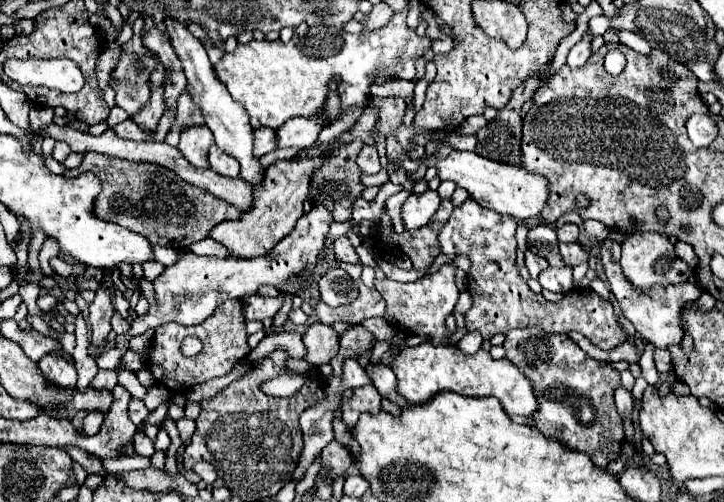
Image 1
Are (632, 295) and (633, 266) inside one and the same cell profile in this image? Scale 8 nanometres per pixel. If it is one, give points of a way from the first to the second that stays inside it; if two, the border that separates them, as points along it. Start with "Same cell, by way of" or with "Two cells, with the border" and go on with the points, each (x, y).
Two cells, with the border (621, 243), (622, 256), (620, 265), (625, 278), (628, 278), (629, 282), (632, 282), (635, 286), (650, 288), (656, 285), (668, 286), (688, 282)

